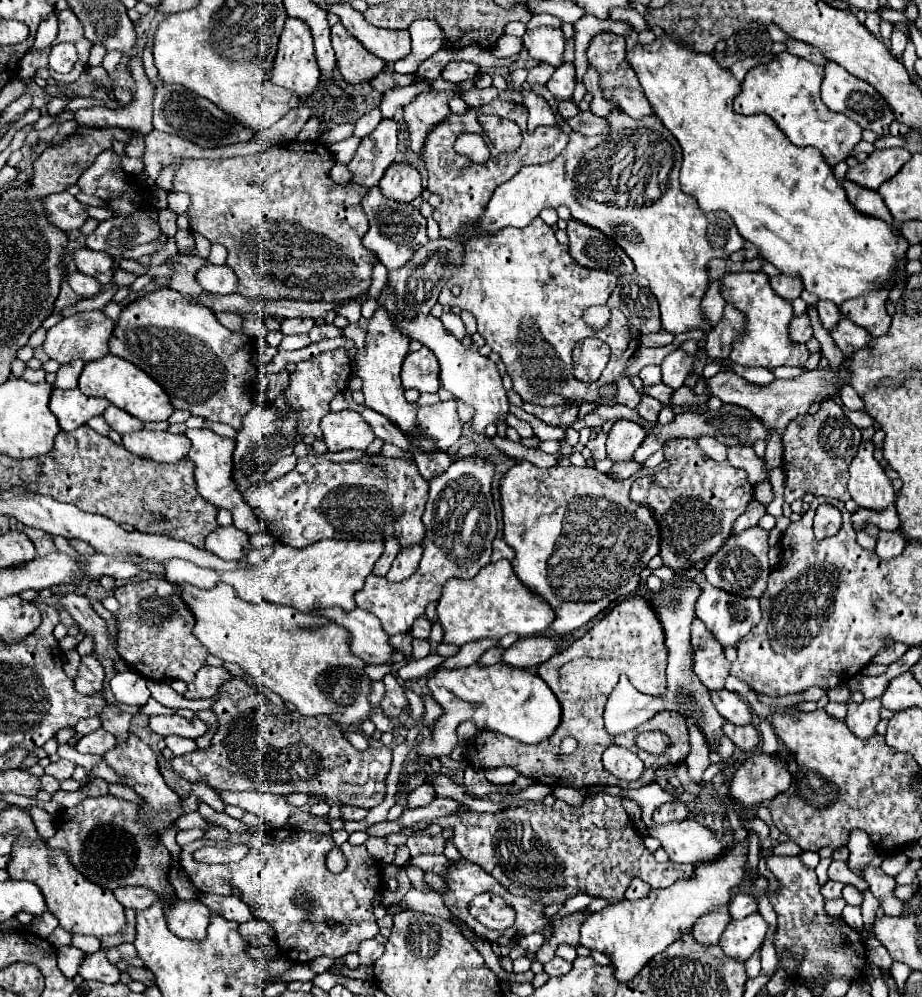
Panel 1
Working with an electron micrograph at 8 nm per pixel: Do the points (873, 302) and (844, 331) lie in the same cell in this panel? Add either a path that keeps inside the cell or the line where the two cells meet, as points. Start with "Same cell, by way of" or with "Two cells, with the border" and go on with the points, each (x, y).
Two cells, with the border (841, 318), (849, 319), (850, 321), (853, 321), (856, 325), (863, 327), (873, 338)

